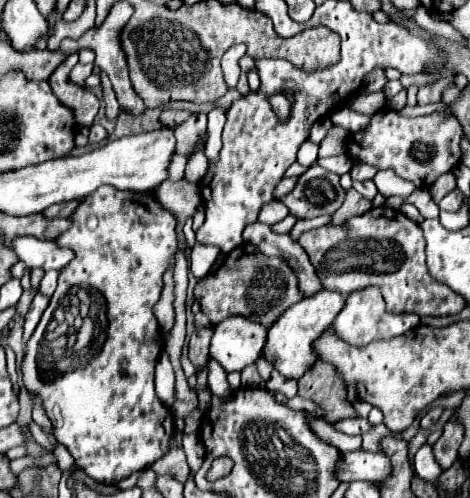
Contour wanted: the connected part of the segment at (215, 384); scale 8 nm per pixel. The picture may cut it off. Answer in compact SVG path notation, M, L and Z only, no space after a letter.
M214 360L208 362L208 368L210 368L210 376L208 376L208 386L210 390L218 396L218 398L230 398L232 394L232 388L226 380L226 370L222 370L222 366Z

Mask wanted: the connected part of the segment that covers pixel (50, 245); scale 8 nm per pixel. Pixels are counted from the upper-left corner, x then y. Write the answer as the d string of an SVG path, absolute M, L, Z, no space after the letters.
M16 236L4 238L4 244L16 252L18 260L30 268L42 270L60 270L74 258L70 248L60 248L52 240L40 240L36 236Z

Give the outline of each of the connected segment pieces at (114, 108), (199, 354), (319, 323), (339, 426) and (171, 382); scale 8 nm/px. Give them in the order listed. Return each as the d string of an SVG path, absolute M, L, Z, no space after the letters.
M104 72L100 74L100 78L102 78L102 90L104 90L104 102L106 102L106 118L108 118L110 122L114 122L114 120L118 118L118 112L120 112L118 100L116 100L114 90L112 90L112 86L110 86L110 80L106 78Z
M208 328L208 330L196 330L196 332L192 334L192 338L190 338L190 352L188 352L188 358L190 358L192 364L198 368L196 374L200 374L202 368L206 368L210 338L212 338L212 328Z
M322 290L314 296L302 298L302 302L290 306L268 330L268 338L266 344L260 352L262 358L266 358L282 376L286 378L300 378L316 360L314 352L312 352L312 342L314 338L318 338L338 316L338 312L344 306L344 298L338 292L330 292L330 290Z
M346 418L346 420L334 422L334 428L344 434L360 434L362 436L372 428L372 424L366 418Z
M162 352L156 366L156 394L168 408L172 408L175 401L175 373L166 352Z

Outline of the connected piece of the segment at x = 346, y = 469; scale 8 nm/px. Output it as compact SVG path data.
M356 450L340 456L336 474L340 482L354 482L354 480L384 482L392 474L392 464L386 454Z

